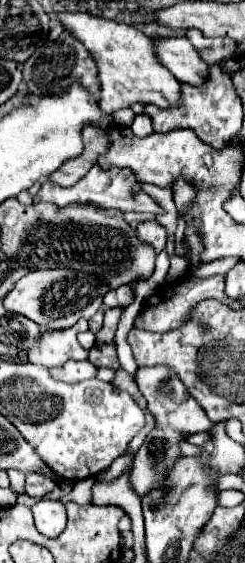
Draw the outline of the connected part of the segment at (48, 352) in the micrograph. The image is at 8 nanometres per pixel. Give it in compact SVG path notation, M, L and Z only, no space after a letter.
M81 319L75 325L61 331L43 331L41 345L29 349L29 361L43 367L61 367L69 359L88 359L89 351L77 343L77 333L89 330L88 321Z

